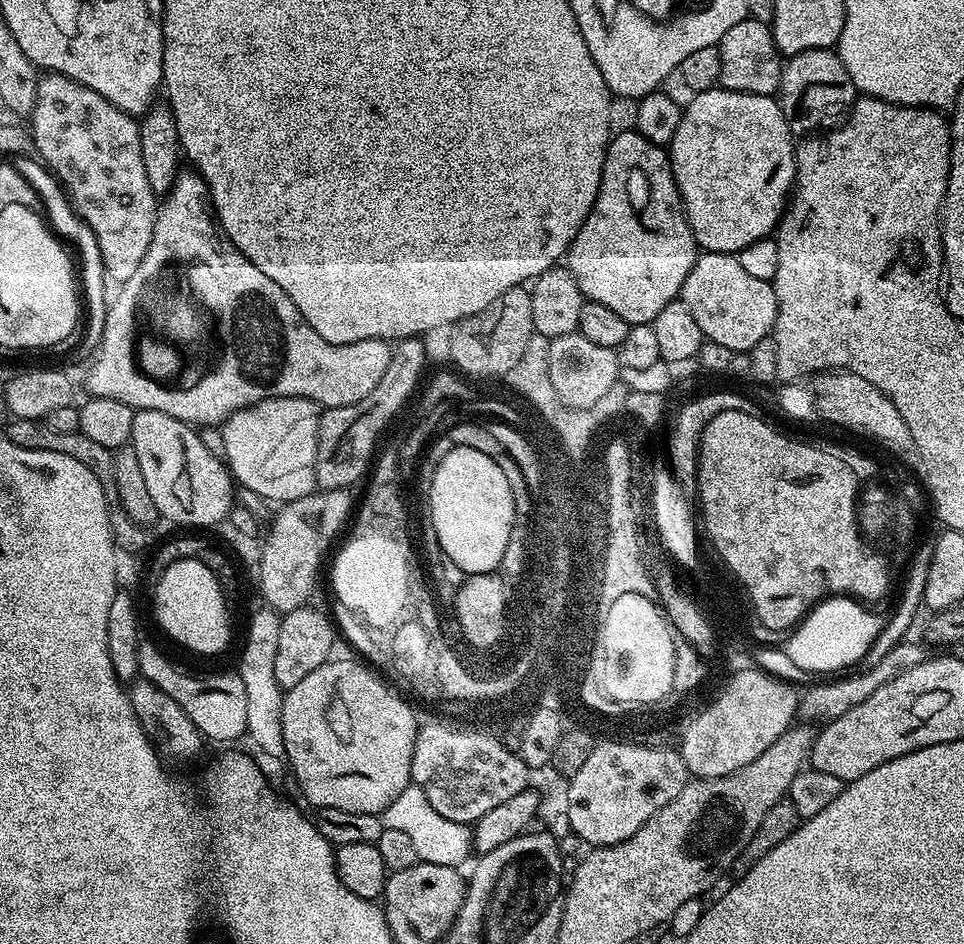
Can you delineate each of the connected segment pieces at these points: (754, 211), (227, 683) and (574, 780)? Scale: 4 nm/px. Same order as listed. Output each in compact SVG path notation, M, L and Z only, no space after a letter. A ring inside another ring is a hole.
M714 87L705 92L697 92L691 97L689 104L683 105L678 130L674 130L674 138L670 145L670 159L672 161L672 173L674 182L680 191L680 201L684 204L684 213L688 215L688 225L692 227L692 233L697 245L706 252L731 252L739 254L743 248L750 246L750 242L769 239L775 233L785 208L790 203L790 193L796 182L796 144L788 123L784 117L784 111L779 103L771 96L759 96L758 94L746 94L745 92L732 92L728 88Z
M141 643L138 650L139 675L149 680L162 690L162 694L170 694L182 710L186 710L186 718L194 722L201 737L212 740L236 740L247 733L246 726L246 686L242 686L239 674L232 676L228 672L220 672L217 676L191 676L188 672L179 672L154 645Z
M602 743L592 749L590 758L567 781L568 784L568 824L572 832L580 840L585 840L592 848L614 846L630 834L634 834L653 816L662 806L666 806L683 790L688 783L690 773L686 762L681 758L675 747L641 749L639 744Z

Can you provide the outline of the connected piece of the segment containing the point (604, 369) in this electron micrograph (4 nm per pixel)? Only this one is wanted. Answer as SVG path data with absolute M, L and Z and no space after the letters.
M578 331L570 334L562 334L558 338L547 341L548 362L546 369L551 382L560 389L560 394L564 400L570 404L586 405L591 404L596 408L601 400L612 387L622 372L622 365L617 353L606 346L597 346L594 342L582 338Z

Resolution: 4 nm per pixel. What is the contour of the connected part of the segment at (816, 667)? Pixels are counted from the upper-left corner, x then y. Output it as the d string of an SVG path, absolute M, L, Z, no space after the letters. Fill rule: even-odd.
M832 596L817 603L789 635L790 640L784 644L786 653L797 666L809 674L815 674L815 672L832 672L828 674L834 674L837 673L834 672L836 670L857 665L859 660L865 656L866 650L873 645L875 638L881 633L886 623L883 615L880 616L866 608L869 607L848 596Z

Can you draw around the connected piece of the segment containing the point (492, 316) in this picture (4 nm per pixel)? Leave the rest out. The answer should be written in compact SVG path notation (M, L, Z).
M523 285L512 287L480 314L458 319L449 327L448 352L451 360L457 365L454 366L463 375L467 377L472 376L471 378L476 380L490 380L496 377L502 378L514 366L518 365L527 357L525 354L530 346L531 340L534 340L535 337L529 294L530 290Z

